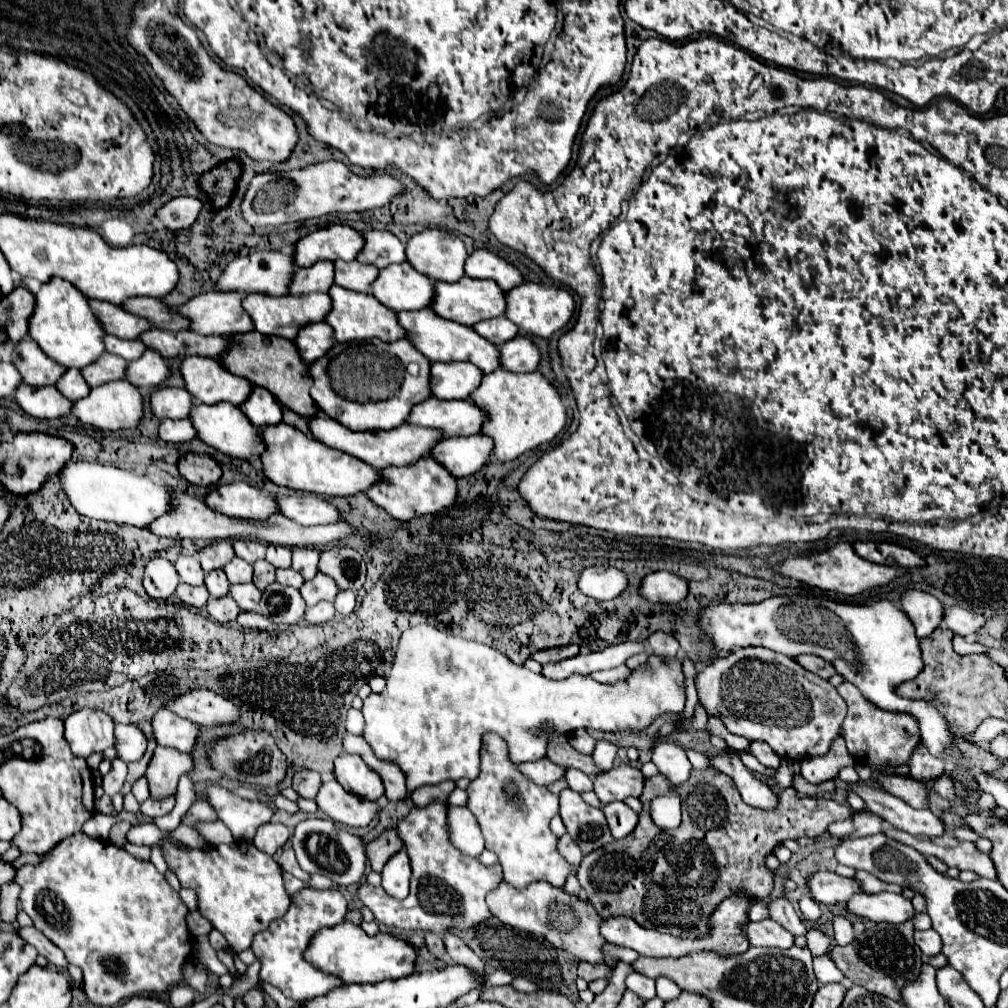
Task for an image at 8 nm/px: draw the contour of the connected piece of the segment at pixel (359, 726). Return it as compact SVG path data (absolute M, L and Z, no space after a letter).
M349 709L349 715L347 715L347 723L345 723L347 731L353 733L353 735L363 735L363 729L365 729L365 723L363 723L363 713L357 711L357 709Z

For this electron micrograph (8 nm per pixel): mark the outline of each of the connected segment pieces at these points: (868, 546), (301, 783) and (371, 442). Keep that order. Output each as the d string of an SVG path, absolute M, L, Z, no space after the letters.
M857 541L853 543L853 551L871 561L871 563L879 563L879 565L899 565L905 569L911 567L923 567L925 561L915 555L911 549L905 549L901 545L895 543L873 543L873 541Z
M303 769L303 771L297 771L293 775L293 789L303 799L315 799L315 795L319 791L319 785L321 785L321 777L315 771Z
M321 413L319 417L309 419L309 427L315 439L323 441L325 445L339 449L343 453L349 453L369 465L373 465L375 469L385 469L389 465L413 465L413 461L419 461L421 457L425 457L429 453L429 449L433 449L433 445L437 445L437 441L445 439L445 435L441 435L441 431L437 429L429 429L429 427L421 427L421 425L401 425L397 429L391 431L349 431L349 427L341 425L339 421L333 421L331 417L327 417L325 413Z

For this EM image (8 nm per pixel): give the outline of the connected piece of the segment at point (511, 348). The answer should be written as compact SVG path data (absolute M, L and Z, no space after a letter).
M515 337L499 347L501 365L511 373L537 371L541 363L541 351L529 337Z

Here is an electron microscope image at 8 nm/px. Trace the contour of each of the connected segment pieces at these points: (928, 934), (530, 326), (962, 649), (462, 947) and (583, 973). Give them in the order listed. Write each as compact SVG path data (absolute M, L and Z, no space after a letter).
M933 929L915 931L915 939L917 939L917 945L919 945L923 955L933 957L933 955L941 953L941 937Z
M523 283L511 291L507 291L507 311L509 317L519 329L525 333L549 339L555 331L563 329L575 313L575 299L569 291L555 287L555 285L541 285L541 283Z
M955 635L953 637L953 649L955 649L955 653L959 653L959 655L969 655L969 653L985 653L987 649L985 649L985 645L981 645L981 643L969 643L965 637L961 637L961 635Z
M445 933L445 949L453 965L469 965L469 969L485 969L485 963L453 933Z
M579 963L579 969L577 969L577 975L581 979L585 979L587 983L595 981L595 979L601 979L601 977L607 977L607 973L609 973L609 967L605 967L605 965L591 965L591 963Z

